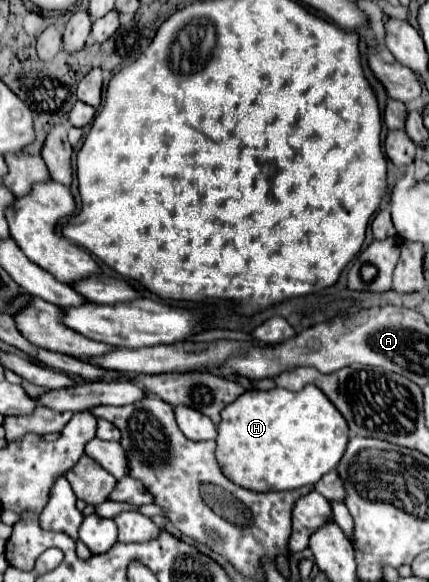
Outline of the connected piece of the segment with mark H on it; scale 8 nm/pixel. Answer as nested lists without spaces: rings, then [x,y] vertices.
[[[305,387],[301,393],[293,393],[287,389],[271,389],[271,391],[245,391],[233,405],[227,405],[221,411],[221,423],[217,425],[217,463],[227,479],[235,485],[267,493],[267,491],[289,491],[299,489],[303,485],[317,483],[325,473],[333,471],[343,457],[345,445],[349,441],[347,421],[341,417],[337,407],[317,389]]]

